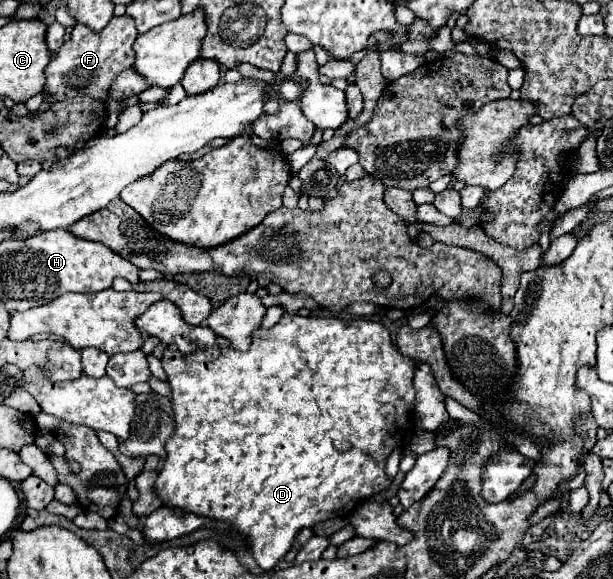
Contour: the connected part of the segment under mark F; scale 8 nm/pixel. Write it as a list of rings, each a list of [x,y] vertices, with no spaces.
[[[113,16],[109,24],[101,32],[91,32],[85,24],[75,24],[71,38],[63,44],[63,48],[57,52],[55,60],[51,60],[45,68],[47,84],[43,94],[53,94],[55,100],[67,100],[79,96],[91,96],[95,100],[107,100],[109,86],[113,80],[133,66],[135,62],[135,50],[133,42],[137,38],[135,20],[131,16]]]

